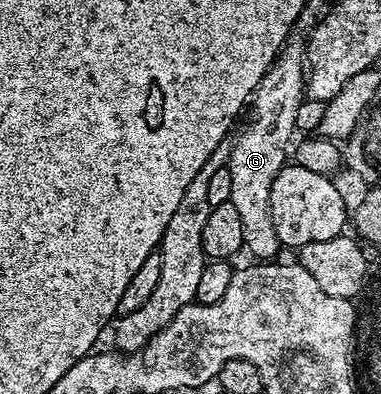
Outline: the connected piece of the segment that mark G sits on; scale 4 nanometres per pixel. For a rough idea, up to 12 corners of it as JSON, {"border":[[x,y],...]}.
{"border":[[281,47],[229,147],[245,250],[282,249],[271,184],[287,165],[307,50]]}

